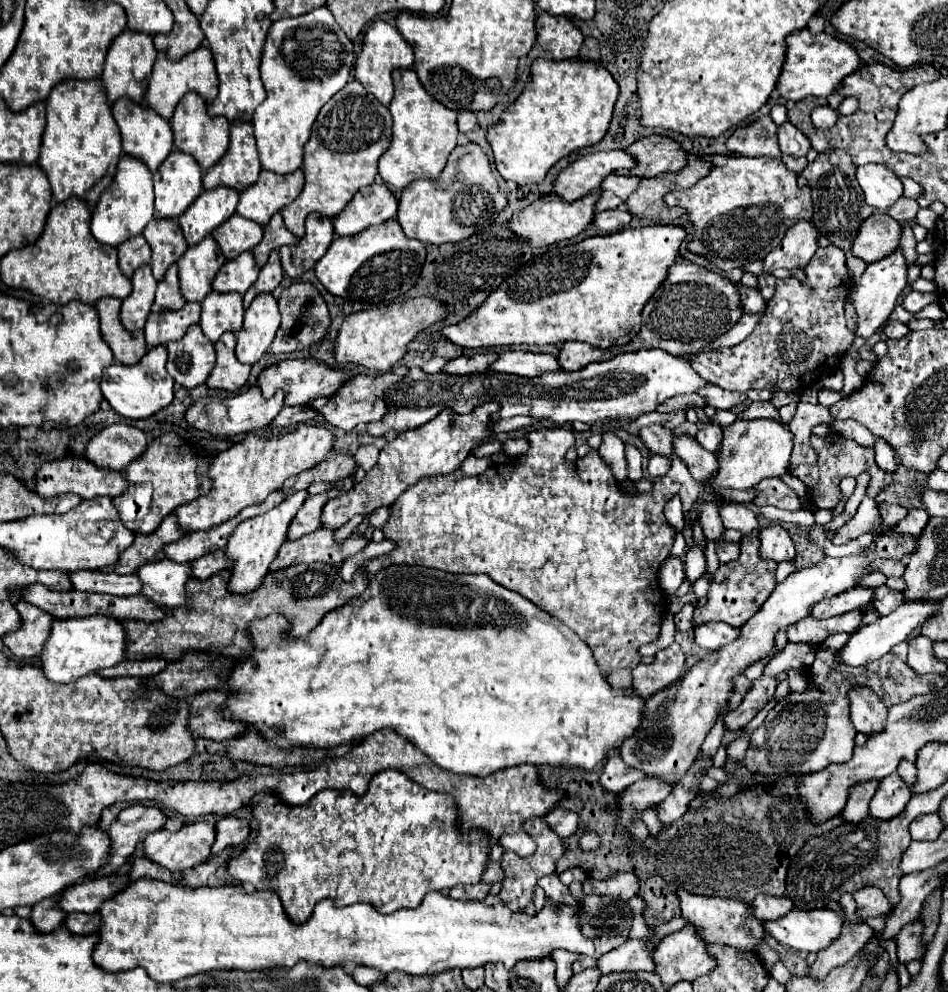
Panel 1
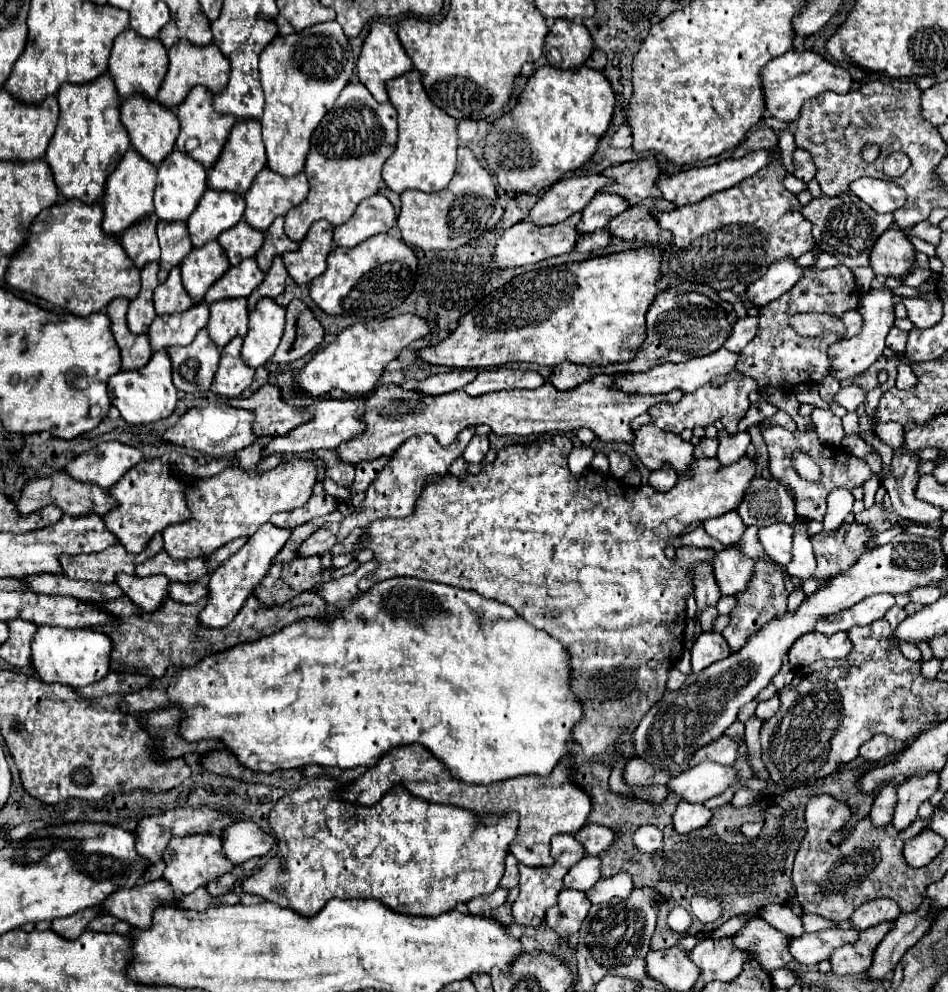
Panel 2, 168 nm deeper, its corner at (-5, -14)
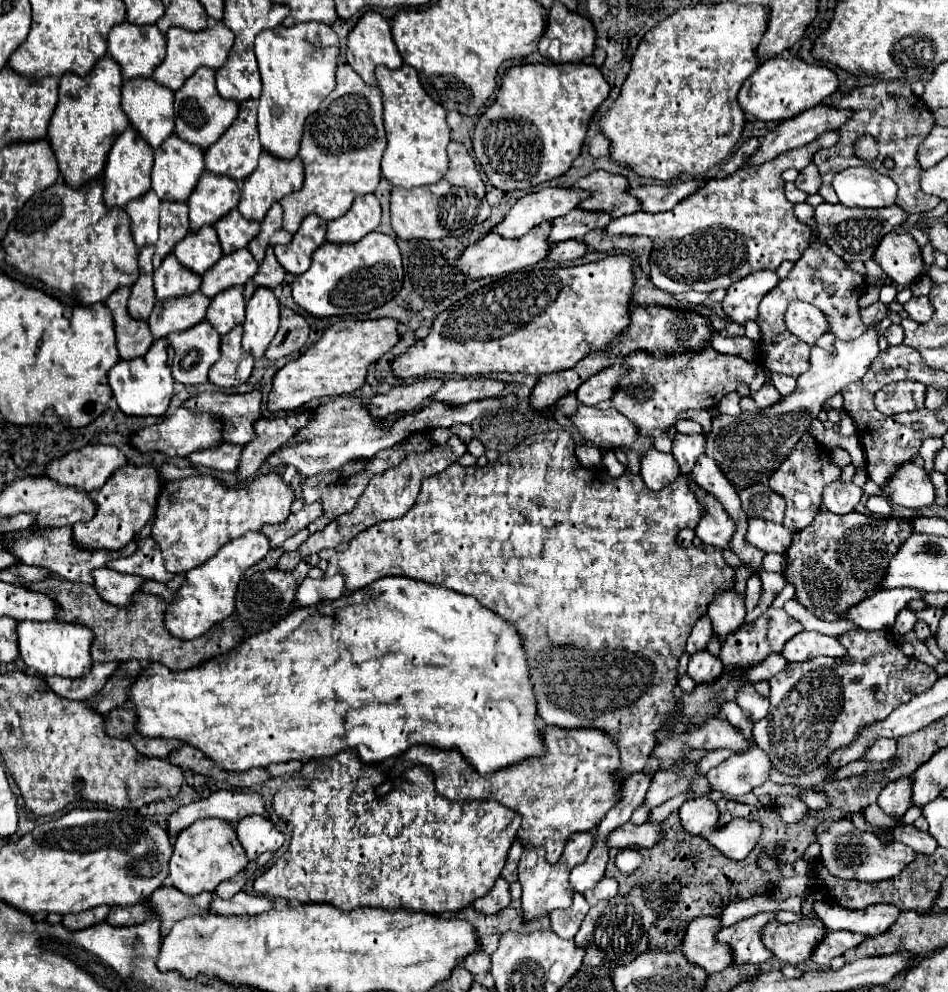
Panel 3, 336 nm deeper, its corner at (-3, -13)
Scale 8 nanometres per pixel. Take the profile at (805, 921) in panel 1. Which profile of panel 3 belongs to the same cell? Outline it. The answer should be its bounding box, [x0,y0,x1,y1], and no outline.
[810,932,866,968]

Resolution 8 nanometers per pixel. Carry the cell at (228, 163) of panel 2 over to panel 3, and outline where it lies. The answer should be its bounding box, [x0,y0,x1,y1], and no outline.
[204,100,262,182]

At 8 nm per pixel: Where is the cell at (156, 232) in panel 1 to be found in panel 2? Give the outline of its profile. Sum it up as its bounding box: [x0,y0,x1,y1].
[158,221,192,283]

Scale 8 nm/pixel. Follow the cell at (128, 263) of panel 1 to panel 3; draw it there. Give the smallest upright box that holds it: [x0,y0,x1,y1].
[126,190,160,250]

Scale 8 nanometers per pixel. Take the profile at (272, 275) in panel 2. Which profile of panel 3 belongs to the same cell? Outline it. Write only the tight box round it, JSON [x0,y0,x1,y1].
[244,248,286,302]

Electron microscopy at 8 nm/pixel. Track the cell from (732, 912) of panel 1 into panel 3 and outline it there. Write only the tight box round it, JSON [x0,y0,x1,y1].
[762,918,826,964]

